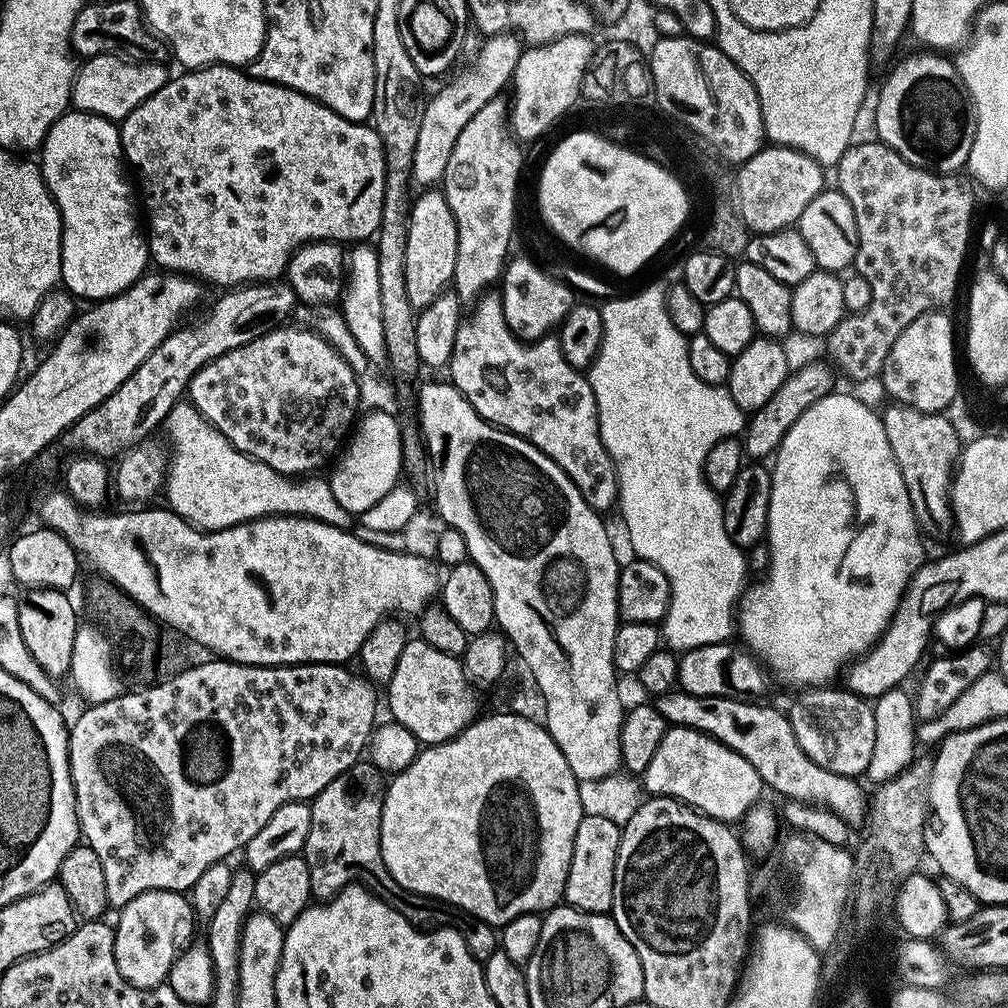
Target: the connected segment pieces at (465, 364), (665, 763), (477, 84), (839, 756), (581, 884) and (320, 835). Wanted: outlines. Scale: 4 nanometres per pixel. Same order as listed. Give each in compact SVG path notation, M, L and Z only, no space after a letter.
M484 294L475 301L472 316L465 315L461 319L458 326L458 332L454 338L454 350L452 356L448 359L448 366L446 369L447 375L450 374L450 383L460 391L466 398L466 402L470 402L470 406L474 406L474 410L480 415L483 420L488 420L495 426L495 428L502 428L505 432L513 432L516 436L522 436L524 439L534 445L538 450L542 450L542 454L546 454L550 459L558 465L563 472L572 479L574 486L578 486L578 490L584 495L584 501L595 510L595 512L601 514L607 514L611 508L617 507L620 498L620 487L616 481L616 468L612 464L606 446L602 442L600 437L600 415L598 414L598 406L596 405L596 395L592 389L592 381L587 375L584 375L579 369L570 366L570 362L566 362L566 358L562 354L560 349L559 339L545 338L535 342L525 342L516 339L514 333L506 326L506 318L504 317L504 302L503 299L497 298L496 300L492 294Z
M669 727L642 774L642 788L653 796L673 796L690 808L725 822L739 821L761 799L760 775L734 750L693 728Z
M509 34L489 36L483 42L476 61L469 66L468 72L446 85L432 101L423 105L420 114L418 142L414 146L412 159L411 183L432 186L443 181L446 162L450 162L450 154L454 150L454 142L458 142L458 134L466 127L466 122L482 110L482 106L492 104L495 96L511 81L512 71L520 61L522 45Z
M832 690L813 691L805 695L808 697L801 704L787 709L786 715L792 721L798 746L802 746L802 750L815 764L834 774L863 777L872 764L876 745L873 705L851 690L828 691Z
M584 815L578 822L578 834L574 834L574 850L568 877L564 883L564 900L582 912L612 911L612 887L614 886L614 862L618 858L622 828L609 818Z
M371 762L355 764L350 770L338 774L326 790L318 793L315 800L311 801L310 828L308 837L305 838L302 855L310 868L310 882L312 883L312 895L316 898L331 898L342 888L355 882L364 885L377 900L386 902L402 918L413 922L419 921L420 911L426 904L425 897L408 892L386 870L386 862L382 862L382 850L380 849L380 823L382 822L382 806L384 805L385 777L379 768Z

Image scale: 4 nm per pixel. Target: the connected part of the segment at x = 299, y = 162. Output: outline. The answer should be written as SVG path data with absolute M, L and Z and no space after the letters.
M210 64L202 68L184 70L179 74L181 76L173 75L168 83L162 86L162 90L158 90L153 96L146 98L119 125L120 150L123 159L126 161L127 167L131 169L131 171L133 168L133 170L136 171L137 178L140 179L140 188L138 184L138 196L142 201L143 211L144 208L148 211L148 224L146 220L148 254L155 263L157 260L157 262L161 264L157 264L161 269L167 270L172 274L191 276L197 281L203 282L205 285L207 285L206 283L217 284L220 290L231 290L243 285L259 285L266 284L268 281L279 281L281 277L285 275L288 262L291 260L293 252L295 252L297 248L305 247L309 242L335 242L337 245L340 243L352 246L357 242L371 241L373 237L379 233L380 223L382 222L382 206L384 205L384 147L371 123L342 118L334 110L330 110L326 107L326 105L318 103L314 98L310 98L306 94L302 94L298 90L288 87L286 84L274 84L271 80L259 80L258 78L248 75L247 71L230 64Z

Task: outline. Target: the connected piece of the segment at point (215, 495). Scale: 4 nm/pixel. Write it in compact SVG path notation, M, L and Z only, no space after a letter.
M181 402L172 407L166 421L167 428L168 440L172 443L172 465L169 468L167 465L166 475L162 480L162 496L164 492L168 499L165 500L167 507L187 520L193 528L213 532L235 524L245 524L247 520L259 520L262 516L306 516L333 524L336 528L349 527L350 513L338 506L338 498L334 498L327 479L304 478L299 482L290 482L289 477L266 470L264 465L236 449L191 402Z

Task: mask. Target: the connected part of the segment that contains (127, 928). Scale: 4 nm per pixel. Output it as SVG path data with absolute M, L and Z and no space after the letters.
M146 890L122 905L120 917L114 920L114 962L128 984L151 990L167 981L168 971L192 930L191 906L185 893L170 890Z

